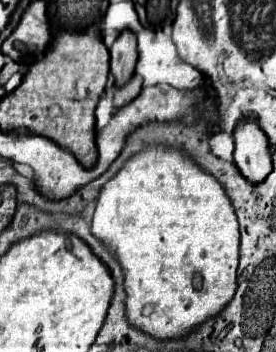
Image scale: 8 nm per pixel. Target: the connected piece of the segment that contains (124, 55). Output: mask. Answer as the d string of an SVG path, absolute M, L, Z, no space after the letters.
M125 29L123 33L119 33L109 53L111 53L111 73L115 75L115 83L123 85L135 71L137 33L133 29Z

